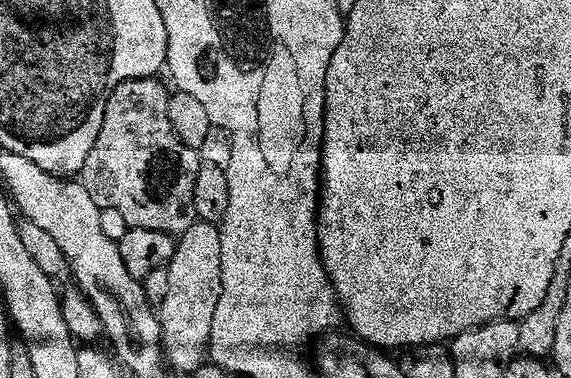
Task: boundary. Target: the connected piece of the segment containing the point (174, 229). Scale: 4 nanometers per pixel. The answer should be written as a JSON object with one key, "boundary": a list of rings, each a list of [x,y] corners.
{"boundary":[[[157,78],[128,80],[110,94],[99,142],[95,142],[95,150],[91,150],[87,166],[83,166],[79,183],[101,208],[117,210],[130,228],[159,230],[177,238],[181,233],[191,230],[193,224],[198,223],[195,210],[195,182],[202,161],[199,152],[184,145],[172,129],[168,117],[171,92],[168,87],[165,89],[161,82]]]}

